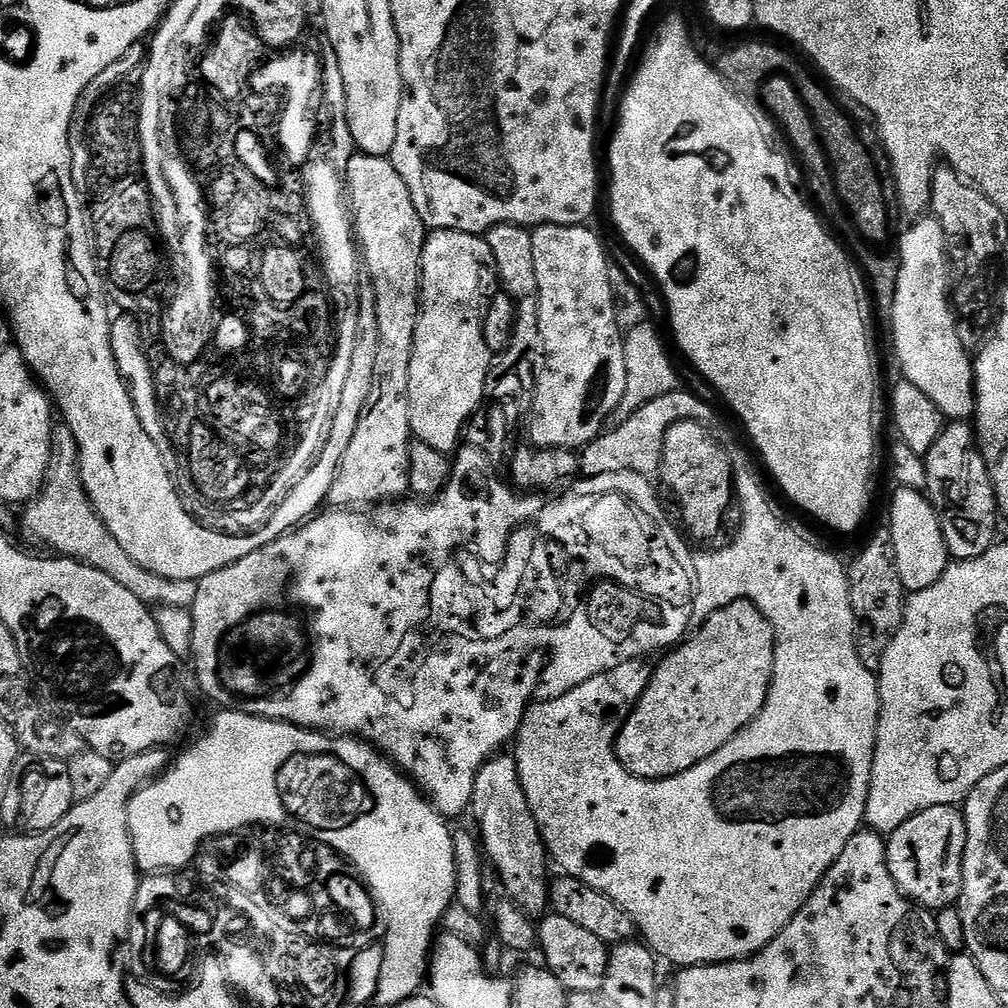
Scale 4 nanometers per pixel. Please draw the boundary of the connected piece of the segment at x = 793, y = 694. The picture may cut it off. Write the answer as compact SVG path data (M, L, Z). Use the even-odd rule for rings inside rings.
M736 460L732 479L734 481L734 496L740 502L740 529L736 532L736 541L714 550L705 549L697 553L700 564L700 572L694 576L694 593L692 602L692 624L699 626L708 620L710 614L716 613L722 607L735 600L749 600L762 610L762 614L772 624L776 635L776 657L774 658L774 674L772 685L768 691L766 702L762 710L736 735L722 750L710 754L698 766L690 766L682 774L672 776L668 780L643 780L634 774L627 772L618 761L613 760L612 733L616 732L620 718L626 712L626 706L634 700L642 684L649 684L651 669L644 666L641 672L632 672L637 663L643 663L651 657L648 650L641 653L627 653L618 657L613 664L606 664L604 668L589 672L588 676L581 677L569 688L560 691L548 691L548 683L543 680L539 690L536 691L534 703L524 713L520 729L514 737L514 755L518 778L522 782L522 790L526 794L526 802L534 814L534 818L540 827L540 836L544 840L544 847L551 859L560 867L561 873L578 878L586 882L586 886L594 886L602 894L606 894L636 924L643 943L652 949L653 953L661 961L669 960L680 968L694 968L698 964L725 964L731 960L746 960L750 956L761 952L802 910L802 906L808 901L808 896L820 885L820 880L834 866L838 854L846 850L846 842L854 838L856 832L861 831L865 823L866 802L870 794L870 782L872 781L872 767L874 766L874 754L876 753L876 731L880 721L880 685L875 671L872 672L864 665L860 652L856 649L856 627L858 621L856 611L852 609L850 602L850 590L848 589L848 574L845 565L840 565L840 560L832 552L811 544L800 532L795 532L786 521L780 517L780 512L768 501L764 488L760 485L758 477L752 473L752 468L744 460Z

